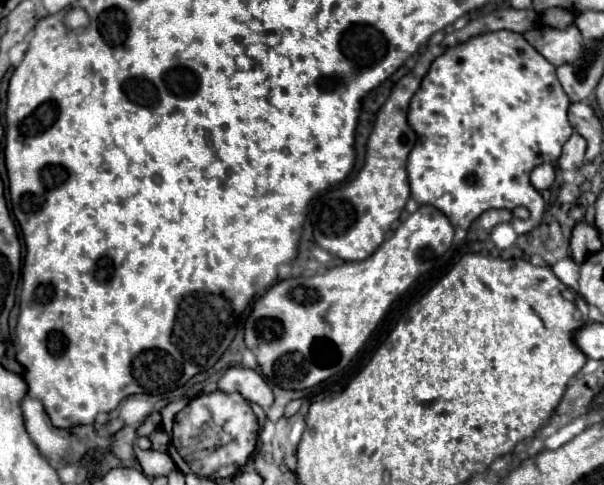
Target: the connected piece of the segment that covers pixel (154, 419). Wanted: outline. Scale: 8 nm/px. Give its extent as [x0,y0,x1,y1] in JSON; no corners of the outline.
[136,412,160,436]

